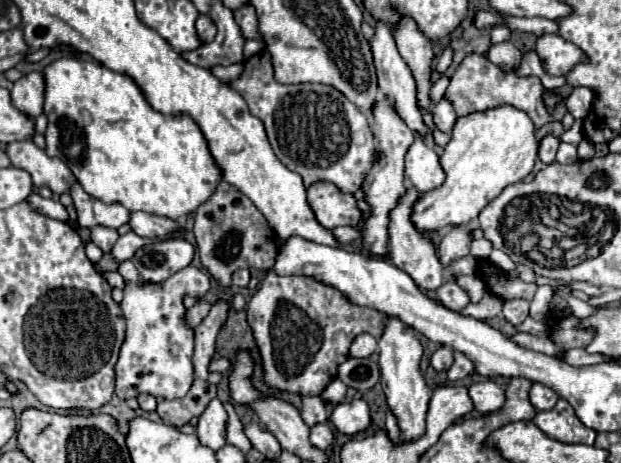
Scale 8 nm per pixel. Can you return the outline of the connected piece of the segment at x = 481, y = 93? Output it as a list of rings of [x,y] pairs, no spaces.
[[[471,54],[461,62],[461,66],[451,76],[451,84],[445,92],[445,96],[453,102],[457,116],[471,114],[471,112],[477,112],[477,110],[487,110],[487,108],[501,106],[501,104],[511,104],[515,108],[525,110],[533,118],[533,122],[561,120],[563,114],[567,112],[565,104],[559,104],[555,108],[555,112],[549,114],[543,106],[541,94],[543,94],[543,86],[541,86],[539,78],[535,78],[535,76],[521,78],[515,72],[503,72],[501,68],[497,68],[493,62],[489,62],[485,56],[479,56],[479,54]]]

